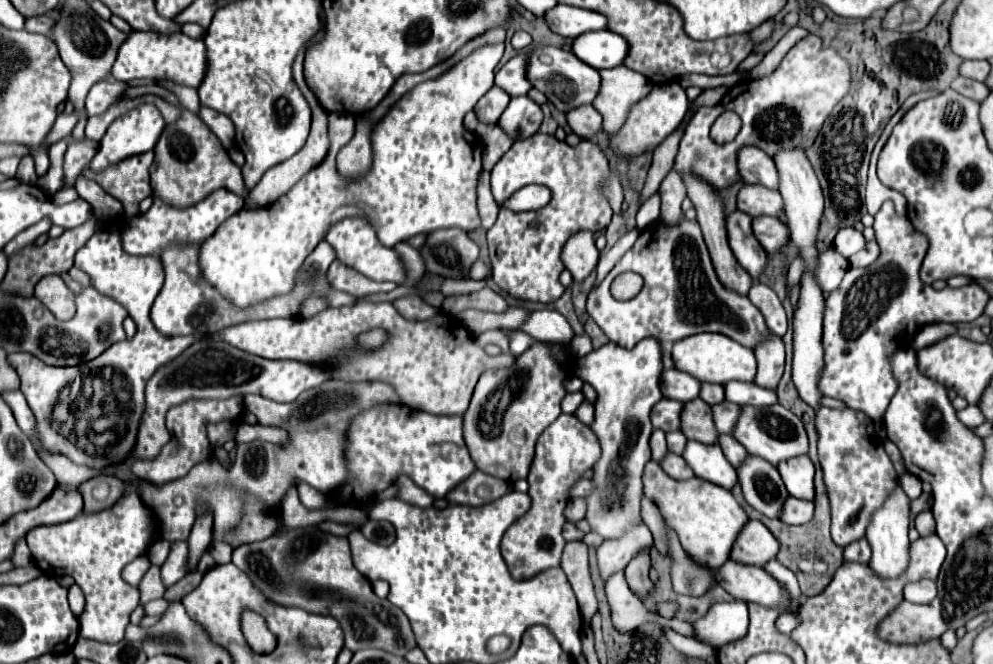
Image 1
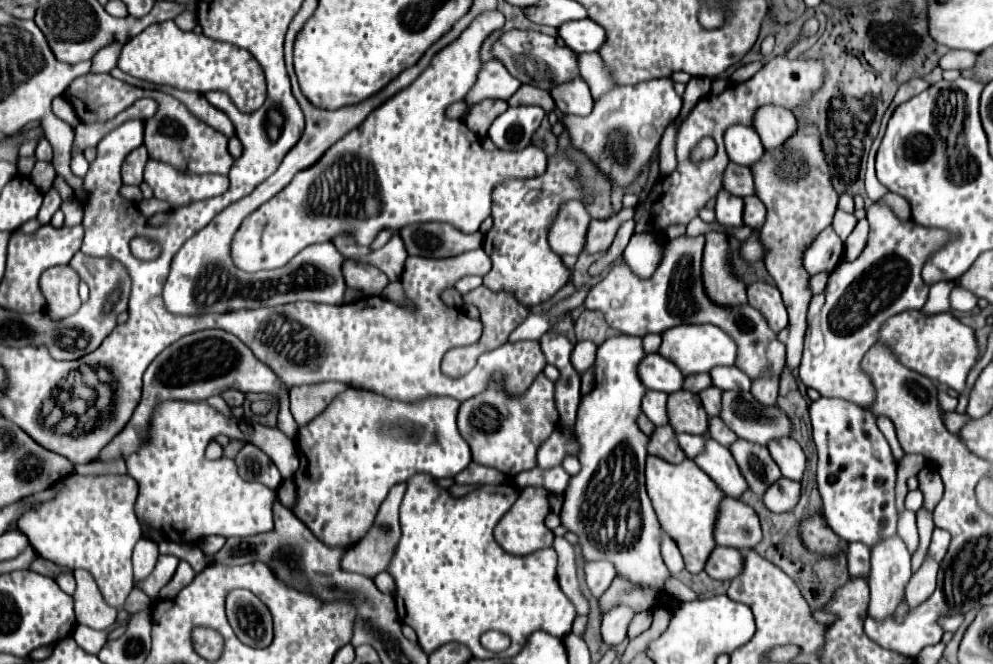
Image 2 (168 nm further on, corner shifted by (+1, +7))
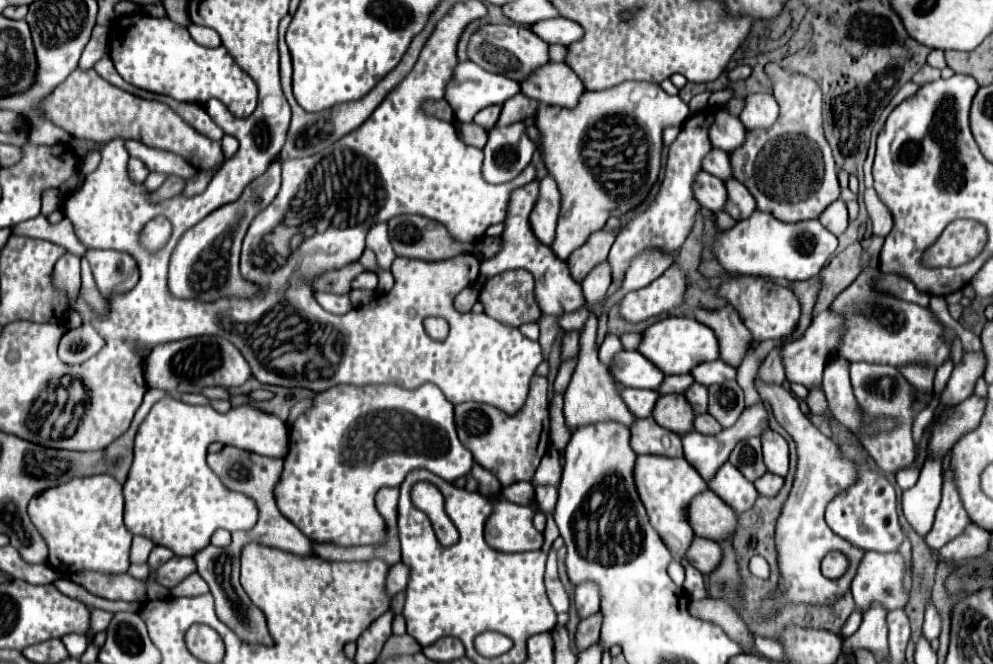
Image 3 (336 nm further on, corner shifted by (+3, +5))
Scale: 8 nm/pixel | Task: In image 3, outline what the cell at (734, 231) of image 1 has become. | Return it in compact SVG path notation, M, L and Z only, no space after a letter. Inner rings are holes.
M701 170L693 180L693 196L703 208L711 212L721 212L725 206L727 192L725 192L723 182L717 176Z

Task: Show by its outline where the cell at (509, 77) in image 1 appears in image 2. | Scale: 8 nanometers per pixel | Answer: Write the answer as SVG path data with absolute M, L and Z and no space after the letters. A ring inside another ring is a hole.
M491 60L483 64L483 72L479 72L479 80L475 82L475 88L471 88L471 96L467 98L467 104L473 106L479 100L485 98L503 98L509 100L519 90L521 82L513 78L507 68L499 60Z

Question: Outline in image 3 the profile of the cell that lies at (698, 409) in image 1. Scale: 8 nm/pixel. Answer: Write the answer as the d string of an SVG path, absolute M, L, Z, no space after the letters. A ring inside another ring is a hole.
M665 394L659 396L657 406L653 408L653 418L675 434L687 434L693 430L693 410L683 394Z

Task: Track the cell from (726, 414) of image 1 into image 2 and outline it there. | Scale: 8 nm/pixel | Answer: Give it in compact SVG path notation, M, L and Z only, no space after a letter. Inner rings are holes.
M707 388L707 392L699 392L699 398L701 398L701 404L703 408L707 410L709 416L719 416L721 414L721 394L723 390L719 388Z

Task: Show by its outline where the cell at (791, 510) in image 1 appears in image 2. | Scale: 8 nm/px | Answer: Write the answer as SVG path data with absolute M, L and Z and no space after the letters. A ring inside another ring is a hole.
M781 478L779 484L773 484L767 490L767 496L763 496L765 506L775 512L775 514L783 514L783 512L791 512L801 496L801 484Z

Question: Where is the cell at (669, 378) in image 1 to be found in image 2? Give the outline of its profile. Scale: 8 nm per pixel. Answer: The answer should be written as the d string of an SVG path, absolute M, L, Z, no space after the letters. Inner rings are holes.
M647 354L643 358L643 364L639 364L639 378L649 390L667 394L681 390L685 382L681 370L661 354Z

